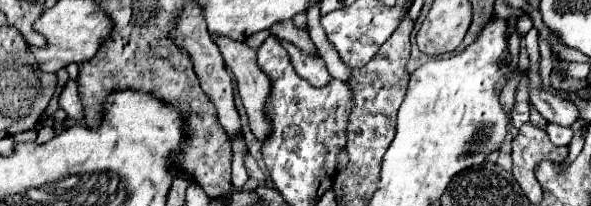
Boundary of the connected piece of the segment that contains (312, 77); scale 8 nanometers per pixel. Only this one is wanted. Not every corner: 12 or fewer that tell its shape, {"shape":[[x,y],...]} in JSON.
{"shape":[[291,54],[299,76],[317,88],[333,80],[323,58]]}

